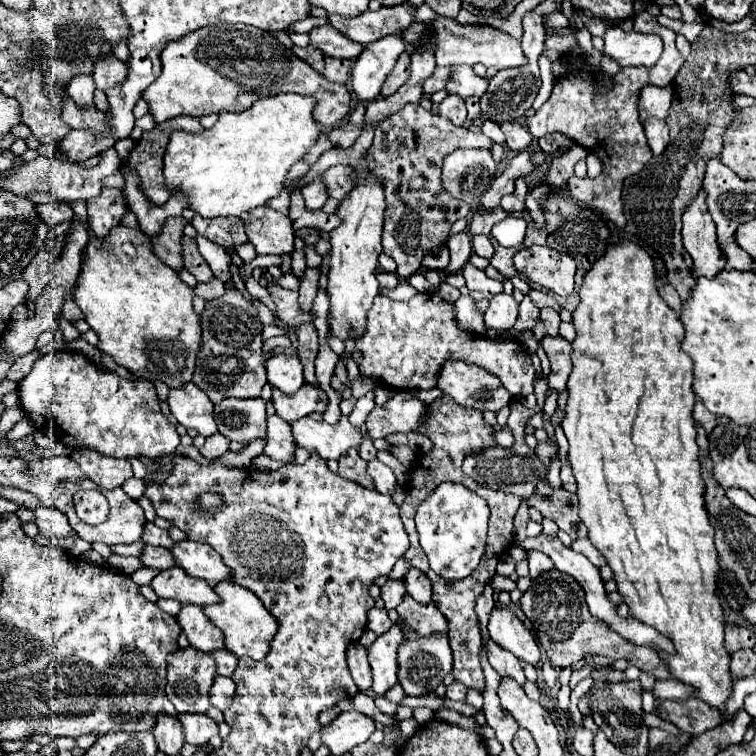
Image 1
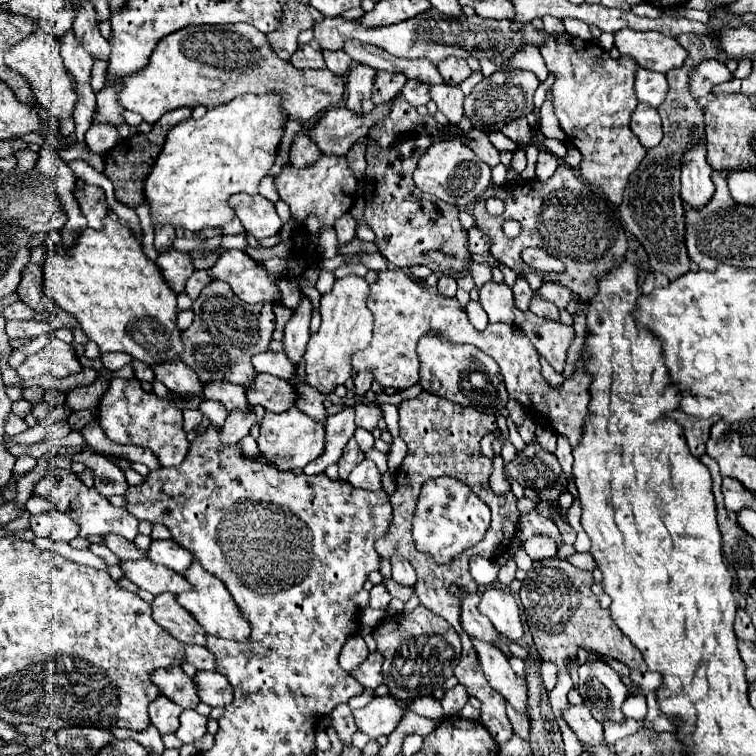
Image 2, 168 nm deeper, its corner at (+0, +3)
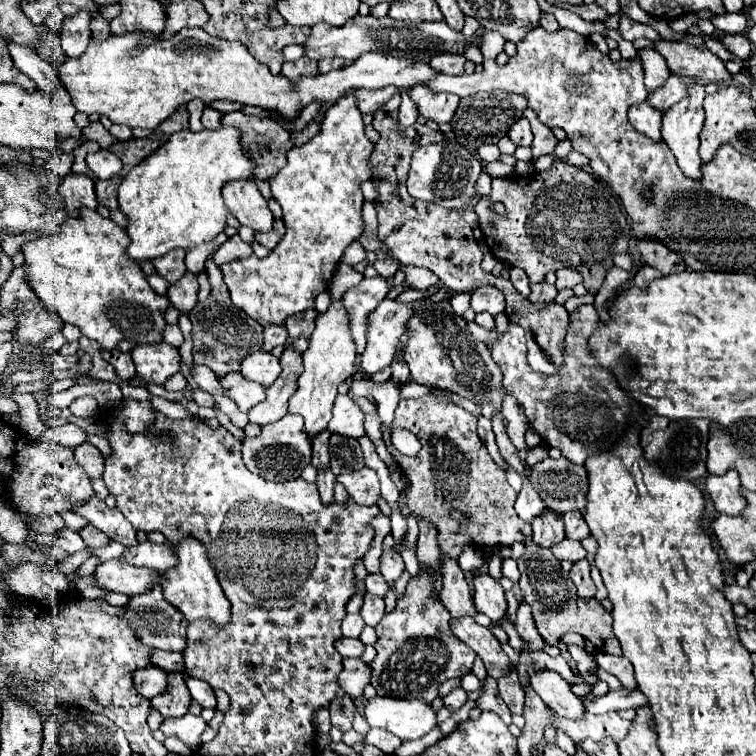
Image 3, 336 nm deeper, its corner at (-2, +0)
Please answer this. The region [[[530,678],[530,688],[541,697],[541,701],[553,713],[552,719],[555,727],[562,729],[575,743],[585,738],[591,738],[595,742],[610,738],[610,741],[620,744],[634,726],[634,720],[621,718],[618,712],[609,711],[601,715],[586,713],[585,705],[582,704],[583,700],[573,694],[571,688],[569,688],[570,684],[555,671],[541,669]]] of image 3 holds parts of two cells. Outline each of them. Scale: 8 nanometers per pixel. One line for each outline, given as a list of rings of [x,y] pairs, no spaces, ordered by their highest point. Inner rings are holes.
[[[541,669],[535,672],[531,677],[530,688],[541,697],[541,701],[548,706],[548,709],[558,717],[567,718],[569,721],[581,721],[586,713],[585,705],[582,699],[573,694],[570,684],[564,680],[561,675],[551,670]]]
[[[614,711],[601,715],[585,713],[581,721],[569,721],[554,714],[552,719],[555,727],[562,729],[575,743],[585,738],[591,738],[595,742],[610,738],[610,741],[620,744],[634,726],[634,720],[621,718],[618,712]]]

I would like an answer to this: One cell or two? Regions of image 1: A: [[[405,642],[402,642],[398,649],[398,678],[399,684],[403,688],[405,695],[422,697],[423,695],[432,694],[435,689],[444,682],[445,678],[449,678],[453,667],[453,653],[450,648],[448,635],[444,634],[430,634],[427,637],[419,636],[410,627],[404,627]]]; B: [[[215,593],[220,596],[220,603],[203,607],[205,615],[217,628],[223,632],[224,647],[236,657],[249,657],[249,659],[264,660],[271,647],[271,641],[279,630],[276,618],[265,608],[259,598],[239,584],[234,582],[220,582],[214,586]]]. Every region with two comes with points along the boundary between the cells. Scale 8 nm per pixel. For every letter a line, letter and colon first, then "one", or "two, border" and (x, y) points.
A: one
B: one

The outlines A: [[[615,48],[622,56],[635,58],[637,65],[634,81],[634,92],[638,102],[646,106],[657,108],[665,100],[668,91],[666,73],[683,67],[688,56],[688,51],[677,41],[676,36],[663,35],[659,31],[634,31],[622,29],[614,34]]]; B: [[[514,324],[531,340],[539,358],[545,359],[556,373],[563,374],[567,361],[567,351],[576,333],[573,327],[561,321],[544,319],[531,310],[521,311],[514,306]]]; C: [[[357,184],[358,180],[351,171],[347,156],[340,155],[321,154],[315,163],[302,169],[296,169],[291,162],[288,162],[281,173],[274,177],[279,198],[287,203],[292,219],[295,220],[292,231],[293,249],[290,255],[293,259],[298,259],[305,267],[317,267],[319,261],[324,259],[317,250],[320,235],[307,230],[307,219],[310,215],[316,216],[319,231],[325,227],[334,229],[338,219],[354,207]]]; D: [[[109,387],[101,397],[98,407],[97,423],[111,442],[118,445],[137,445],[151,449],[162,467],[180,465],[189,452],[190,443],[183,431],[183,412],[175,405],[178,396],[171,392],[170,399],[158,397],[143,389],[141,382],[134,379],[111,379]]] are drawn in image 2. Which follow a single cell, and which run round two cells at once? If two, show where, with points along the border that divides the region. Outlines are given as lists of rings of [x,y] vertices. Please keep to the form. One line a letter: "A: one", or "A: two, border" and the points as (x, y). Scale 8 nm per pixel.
A: two, border (639, 67), (652, 70), (665, 74)
B: one
C: one
D: one

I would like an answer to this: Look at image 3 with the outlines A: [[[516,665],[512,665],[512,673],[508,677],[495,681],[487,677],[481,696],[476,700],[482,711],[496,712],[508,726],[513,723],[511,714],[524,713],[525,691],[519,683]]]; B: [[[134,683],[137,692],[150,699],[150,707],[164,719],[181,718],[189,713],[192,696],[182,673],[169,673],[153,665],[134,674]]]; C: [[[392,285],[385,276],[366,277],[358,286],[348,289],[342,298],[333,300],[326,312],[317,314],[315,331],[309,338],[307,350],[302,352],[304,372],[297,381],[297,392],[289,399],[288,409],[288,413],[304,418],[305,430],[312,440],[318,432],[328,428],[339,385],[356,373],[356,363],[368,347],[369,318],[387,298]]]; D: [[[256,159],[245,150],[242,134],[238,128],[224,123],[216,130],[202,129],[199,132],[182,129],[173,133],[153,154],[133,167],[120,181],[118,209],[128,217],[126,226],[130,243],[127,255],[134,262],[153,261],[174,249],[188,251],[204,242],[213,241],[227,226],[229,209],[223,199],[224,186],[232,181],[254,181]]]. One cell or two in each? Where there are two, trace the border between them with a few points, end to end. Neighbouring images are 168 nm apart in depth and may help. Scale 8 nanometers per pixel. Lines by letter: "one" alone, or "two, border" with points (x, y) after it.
A: two, border (497, 681), (495, 686), (496, 693), (512, 713)
B: two, border (170, 673), (168, 676), (168, 686), (164, 692), (154, 695), (150, 699)
C: two, border (339, 299), (342, 301), (348, 314), (350, 334), (355, 344), (356, 354), (359, 357)
D: one

